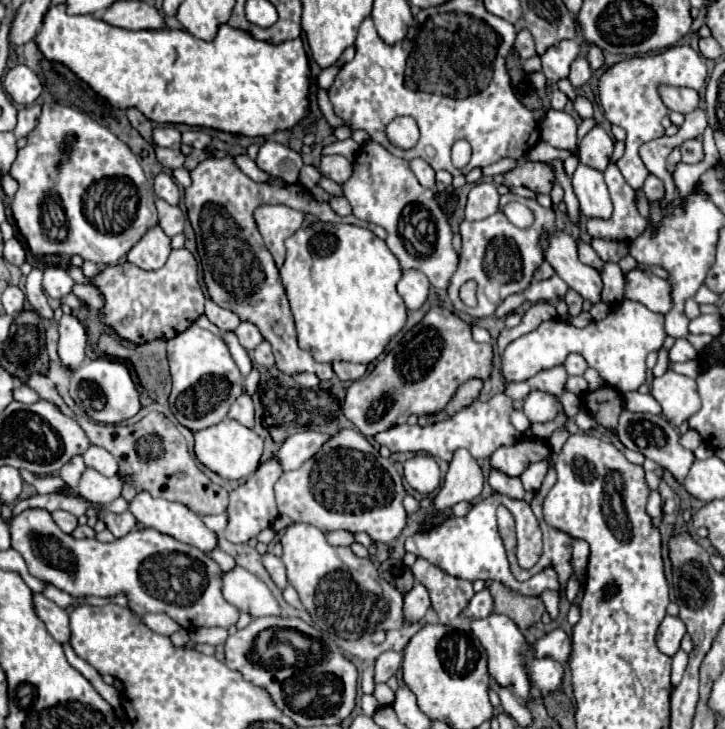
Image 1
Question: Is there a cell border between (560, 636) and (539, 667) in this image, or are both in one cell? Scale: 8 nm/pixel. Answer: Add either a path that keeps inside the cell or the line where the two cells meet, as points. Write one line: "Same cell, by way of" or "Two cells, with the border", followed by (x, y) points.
Two cells, with the border (529, 659), (533, 659), (533, 657), (548, 657), (553, 658), (555, 661), (561, 662), (564, 665)

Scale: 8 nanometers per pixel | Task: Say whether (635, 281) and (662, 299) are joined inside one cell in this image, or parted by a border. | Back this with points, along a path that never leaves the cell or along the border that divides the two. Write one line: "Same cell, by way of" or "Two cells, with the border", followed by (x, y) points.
Same cell, by way of (636, 280)

